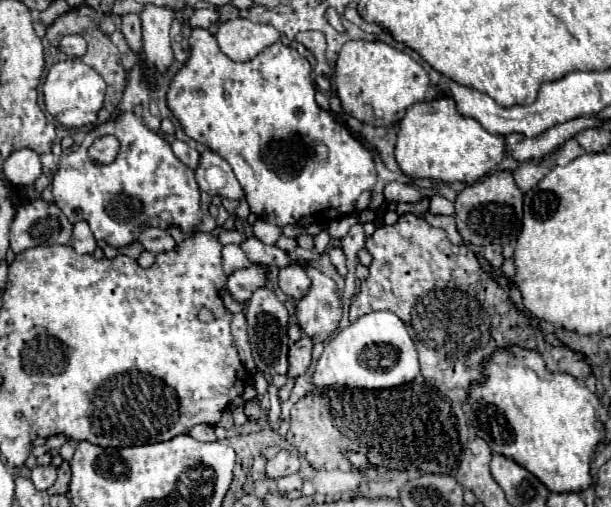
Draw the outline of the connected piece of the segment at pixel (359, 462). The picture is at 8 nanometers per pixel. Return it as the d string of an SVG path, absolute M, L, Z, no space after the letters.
M342 451L342 453L348 457L348 461L352 463L352 467L356 467L356 469L360 469L360 471L376 471L376 473L378 473L376 465L370 465L370 463L366 461L366 455L364 455L364 453L358 453L358 451Z

